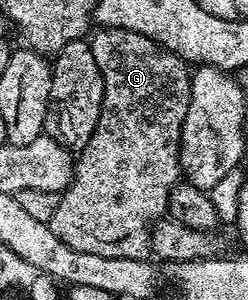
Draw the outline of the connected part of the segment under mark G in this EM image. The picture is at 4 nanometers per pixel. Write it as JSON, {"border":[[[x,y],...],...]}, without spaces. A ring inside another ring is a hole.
{"border":[[[109,26],[95,32],[90,45],[98,72],[102,72],[102,112],[90,140],[75,159],[71,183],[60,194],[58,208],[54,208],[54,216],[50,216],[47,224],[62,244],[78,252],[90,252],[90,256],[144,258],[150,250],[154,220],[167,215],[171,189],[182,178],[180,133],[190,104],[190,66],[174,52],[138,32]]]}

